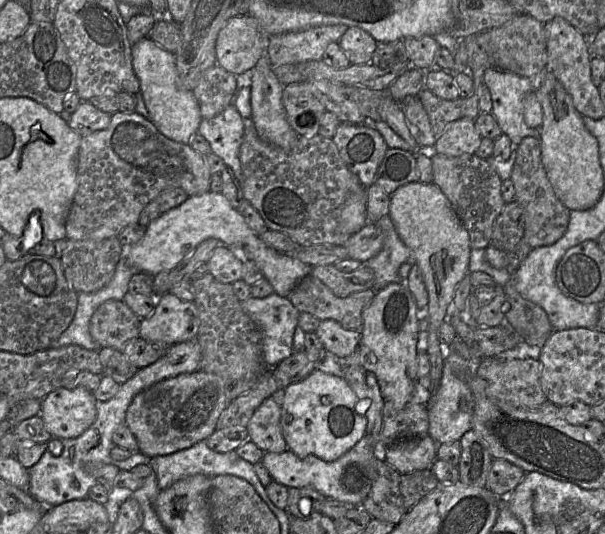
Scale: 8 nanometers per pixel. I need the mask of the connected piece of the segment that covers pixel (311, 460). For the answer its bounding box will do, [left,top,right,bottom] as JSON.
[261,435,377,506]

